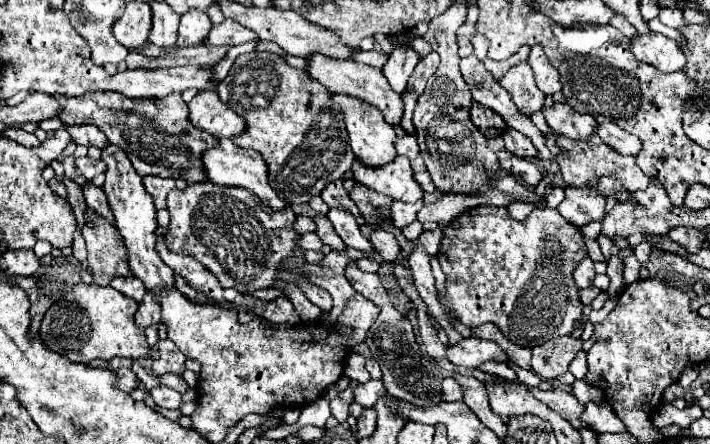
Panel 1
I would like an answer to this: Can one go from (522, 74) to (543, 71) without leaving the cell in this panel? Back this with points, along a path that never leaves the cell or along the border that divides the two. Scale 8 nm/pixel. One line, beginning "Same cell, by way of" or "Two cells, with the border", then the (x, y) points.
Two cells, with the border (527, 60), (528, 65), (532, 68), (534, 79), (536, 80), (536, 85), (540, 88), (540, 91), (544, 92), (544, 95), (546, 96)

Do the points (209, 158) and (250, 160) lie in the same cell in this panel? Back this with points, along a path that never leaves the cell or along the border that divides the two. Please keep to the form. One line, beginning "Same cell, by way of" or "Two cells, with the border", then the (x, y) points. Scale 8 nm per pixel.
Same cell, by way of (230, 160)

